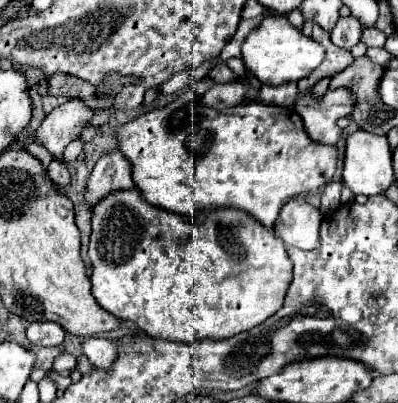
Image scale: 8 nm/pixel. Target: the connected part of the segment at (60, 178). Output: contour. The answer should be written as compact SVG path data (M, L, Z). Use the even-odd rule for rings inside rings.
M48 164L48 176L50 176L50 180L56 184L56 186L66 186L68 182L70 182L70 172L66 170L66 166L64 164Z

